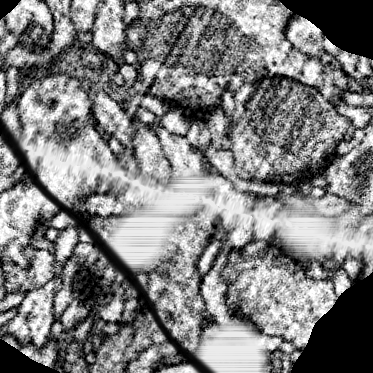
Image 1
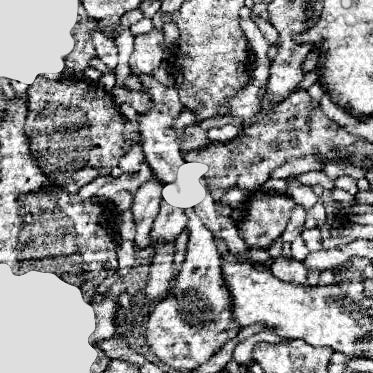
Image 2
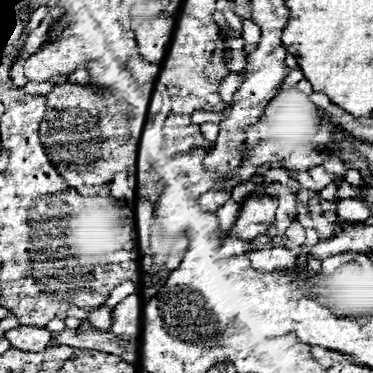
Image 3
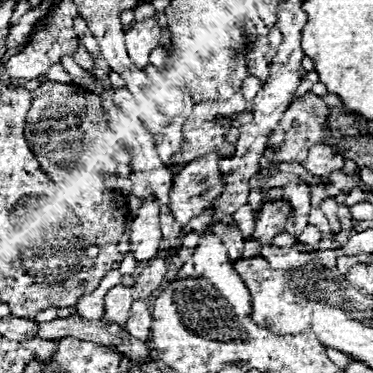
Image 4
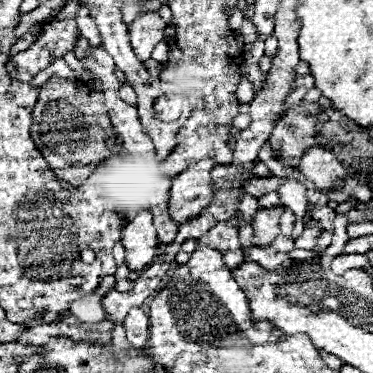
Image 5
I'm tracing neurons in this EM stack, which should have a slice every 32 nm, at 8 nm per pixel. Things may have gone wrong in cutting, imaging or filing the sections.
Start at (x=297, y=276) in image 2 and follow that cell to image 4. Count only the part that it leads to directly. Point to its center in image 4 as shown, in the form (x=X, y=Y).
(x=286, y=259)

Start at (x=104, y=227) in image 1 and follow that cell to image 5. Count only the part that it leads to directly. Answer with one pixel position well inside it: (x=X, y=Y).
(x=266, y=226)

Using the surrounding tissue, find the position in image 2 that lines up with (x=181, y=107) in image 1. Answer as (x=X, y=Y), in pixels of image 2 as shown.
(x=112, y=229)

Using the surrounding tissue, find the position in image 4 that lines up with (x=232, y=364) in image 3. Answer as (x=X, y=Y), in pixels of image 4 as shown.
(x=248, y=356)

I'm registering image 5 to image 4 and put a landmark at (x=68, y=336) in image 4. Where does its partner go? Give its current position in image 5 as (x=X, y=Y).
(x=64, y=340)

